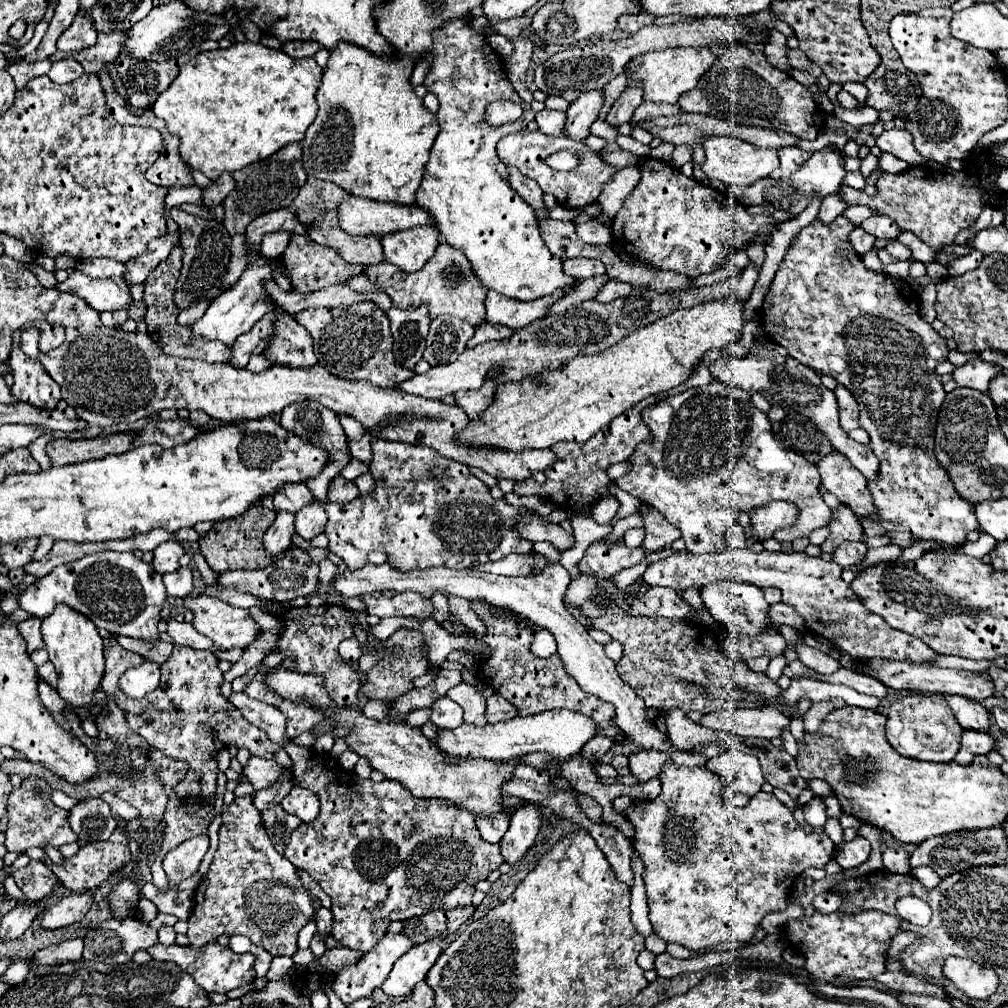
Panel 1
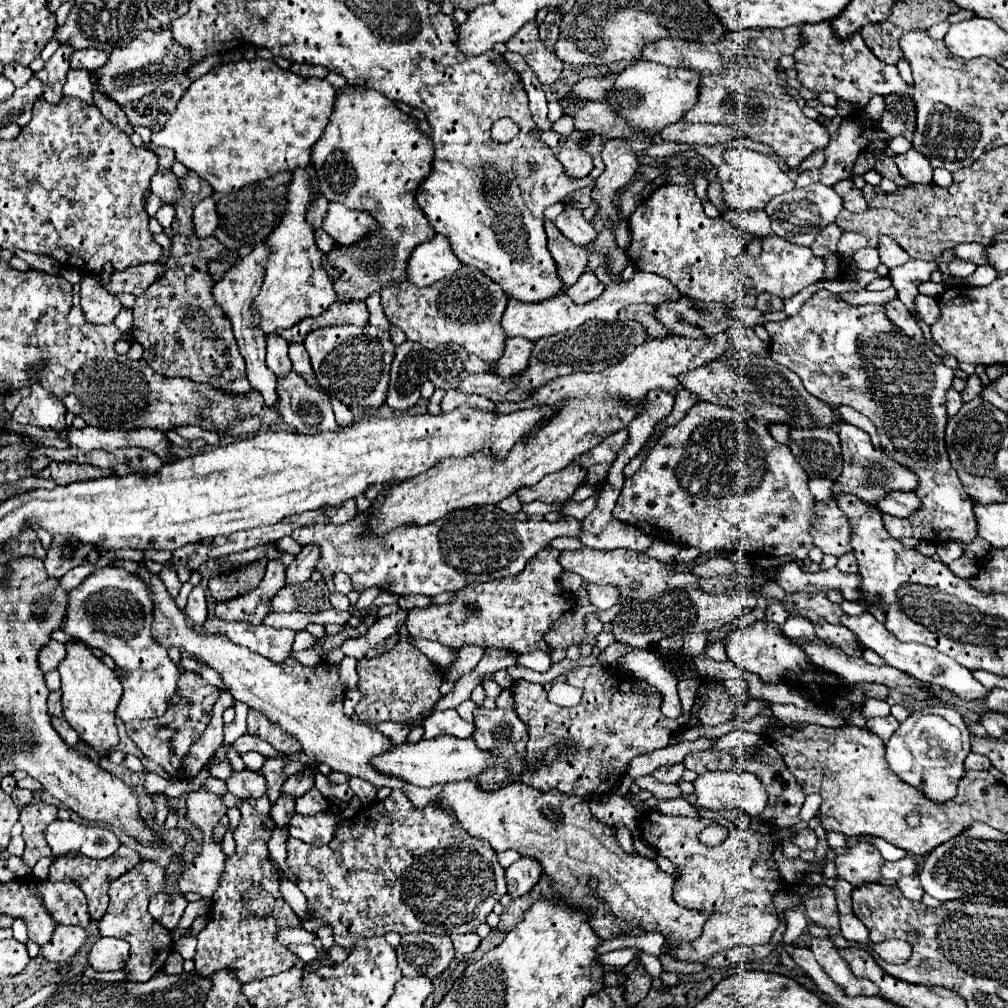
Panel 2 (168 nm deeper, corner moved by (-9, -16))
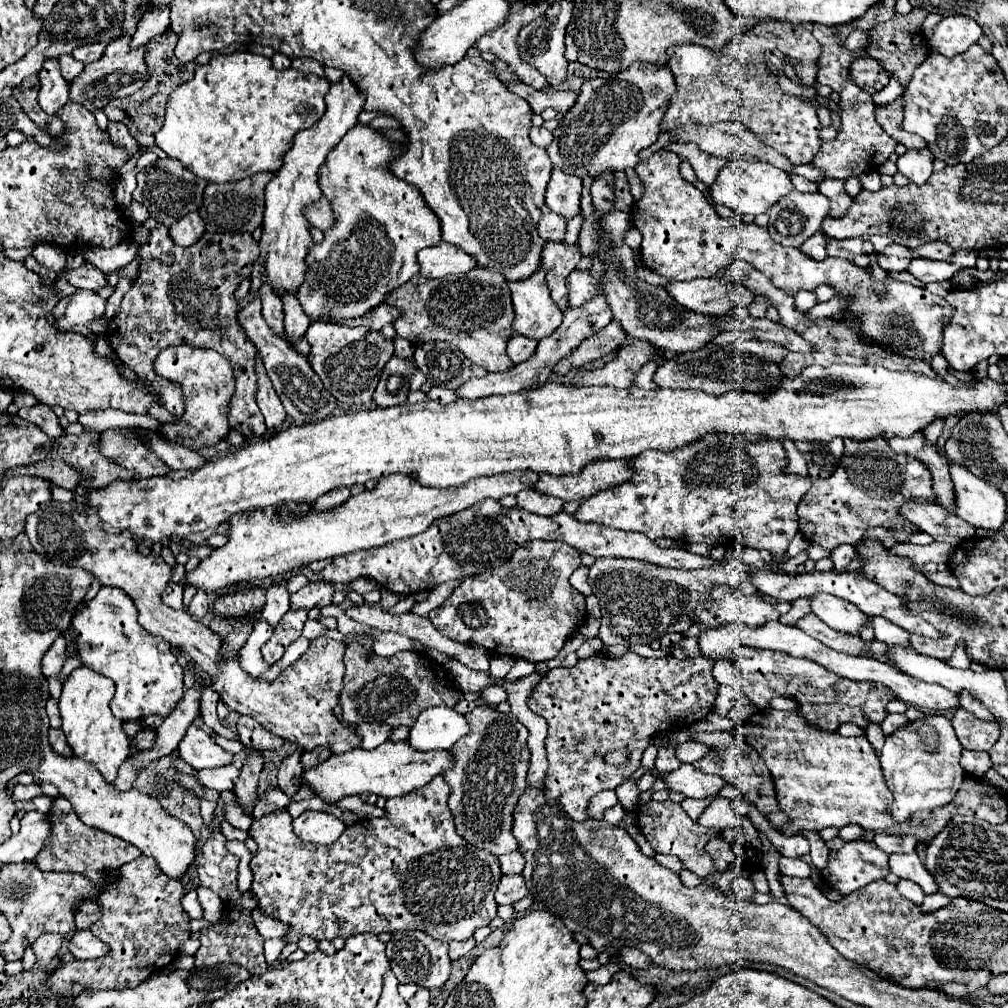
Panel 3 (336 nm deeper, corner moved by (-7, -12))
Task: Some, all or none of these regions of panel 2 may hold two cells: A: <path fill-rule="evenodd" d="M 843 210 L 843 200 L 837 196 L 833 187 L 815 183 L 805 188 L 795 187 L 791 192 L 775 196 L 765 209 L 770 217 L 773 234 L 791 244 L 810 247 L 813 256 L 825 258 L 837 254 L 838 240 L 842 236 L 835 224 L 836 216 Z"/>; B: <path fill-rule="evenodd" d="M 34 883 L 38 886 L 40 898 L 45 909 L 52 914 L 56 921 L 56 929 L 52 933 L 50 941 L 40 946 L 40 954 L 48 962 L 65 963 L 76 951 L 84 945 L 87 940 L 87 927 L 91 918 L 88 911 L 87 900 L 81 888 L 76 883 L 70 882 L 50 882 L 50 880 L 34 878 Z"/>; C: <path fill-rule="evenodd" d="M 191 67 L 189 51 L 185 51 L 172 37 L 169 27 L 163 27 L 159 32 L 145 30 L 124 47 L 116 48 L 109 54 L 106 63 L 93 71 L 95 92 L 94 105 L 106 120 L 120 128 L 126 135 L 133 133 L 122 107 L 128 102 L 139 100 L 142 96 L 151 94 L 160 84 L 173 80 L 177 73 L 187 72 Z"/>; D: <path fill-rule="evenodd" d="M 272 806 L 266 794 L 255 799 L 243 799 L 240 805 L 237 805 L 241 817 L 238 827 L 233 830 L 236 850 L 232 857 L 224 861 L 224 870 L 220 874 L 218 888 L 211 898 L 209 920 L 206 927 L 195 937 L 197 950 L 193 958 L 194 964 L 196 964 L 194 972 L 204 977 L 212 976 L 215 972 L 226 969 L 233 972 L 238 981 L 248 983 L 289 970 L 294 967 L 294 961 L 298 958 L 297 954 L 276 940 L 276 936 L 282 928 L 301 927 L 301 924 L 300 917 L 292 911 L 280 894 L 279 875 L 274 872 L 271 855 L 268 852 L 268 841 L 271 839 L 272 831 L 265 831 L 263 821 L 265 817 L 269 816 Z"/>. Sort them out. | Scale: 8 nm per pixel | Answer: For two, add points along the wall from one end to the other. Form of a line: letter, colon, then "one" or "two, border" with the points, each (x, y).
A: two, border (834, 223), (828, 223), (814, 237), (810, 246)
B: two, border (57, 925), (71, 924), (86, 929)
C: two, border (95, 91), (105, 94), (121, 107)
D: one

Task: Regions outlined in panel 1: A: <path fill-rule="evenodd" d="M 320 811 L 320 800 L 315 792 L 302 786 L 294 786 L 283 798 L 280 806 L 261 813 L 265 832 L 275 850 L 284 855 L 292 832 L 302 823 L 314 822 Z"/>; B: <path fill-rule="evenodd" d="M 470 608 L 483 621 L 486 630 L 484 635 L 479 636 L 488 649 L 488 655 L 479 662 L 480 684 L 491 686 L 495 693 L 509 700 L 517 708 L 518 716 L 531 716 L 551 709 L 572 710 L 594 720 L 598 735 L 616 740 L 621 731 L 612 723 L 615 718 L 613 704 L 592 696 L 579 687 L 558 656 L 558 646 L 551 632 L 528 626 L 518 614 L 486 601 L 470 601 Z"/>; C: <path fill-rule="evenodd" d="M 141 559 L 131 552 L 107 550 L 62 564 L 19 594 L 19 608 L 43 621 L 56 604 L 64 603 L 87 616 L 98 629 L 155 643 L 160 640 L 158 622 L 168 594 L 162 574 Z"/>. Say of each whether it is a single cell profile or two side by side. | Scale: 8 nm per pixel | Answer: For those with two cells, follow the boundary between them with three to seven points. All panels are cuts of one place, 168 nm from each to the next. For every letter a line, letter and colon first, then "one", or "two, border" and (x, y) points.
A: two, border (280, 807), (288, 813), (296, 815), (302, 822)
B: two, border (536, 629), (533, 632), (530, 650), (538, 657), (548, 657), (555, 652), (557, 653)
C: one

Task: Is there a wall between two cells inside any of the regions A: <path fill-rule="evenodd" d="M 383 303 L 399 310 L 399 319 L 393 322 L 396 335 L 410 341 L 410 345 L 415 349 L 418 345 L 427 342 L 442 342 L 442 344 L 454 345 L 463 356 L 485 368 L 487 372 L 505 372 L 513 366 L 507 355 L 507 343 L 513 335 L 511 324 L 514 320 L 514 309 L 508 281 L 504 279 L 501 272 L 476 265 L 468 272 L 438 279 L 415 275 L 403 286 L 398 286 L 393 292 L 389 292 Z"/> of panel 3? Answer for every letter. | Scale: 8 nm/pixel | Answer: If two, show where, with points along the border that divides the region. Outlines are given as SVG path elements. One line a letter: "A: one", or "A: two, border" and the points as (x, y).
A: one

